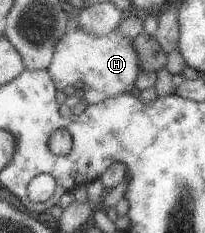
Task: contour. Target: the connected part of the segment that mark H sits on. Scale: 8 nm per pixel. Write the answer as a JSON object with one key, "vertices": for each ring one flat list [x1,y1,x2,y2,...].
{"vertices":[[75,17,68,20,66,30,55,44,51,63,45,70,57,91,79,82,85,91,83,100,88,106,135,92,134,83,141,72,137,52,129,38,123,38,117,29,105,35,93,35,79,27]]}

